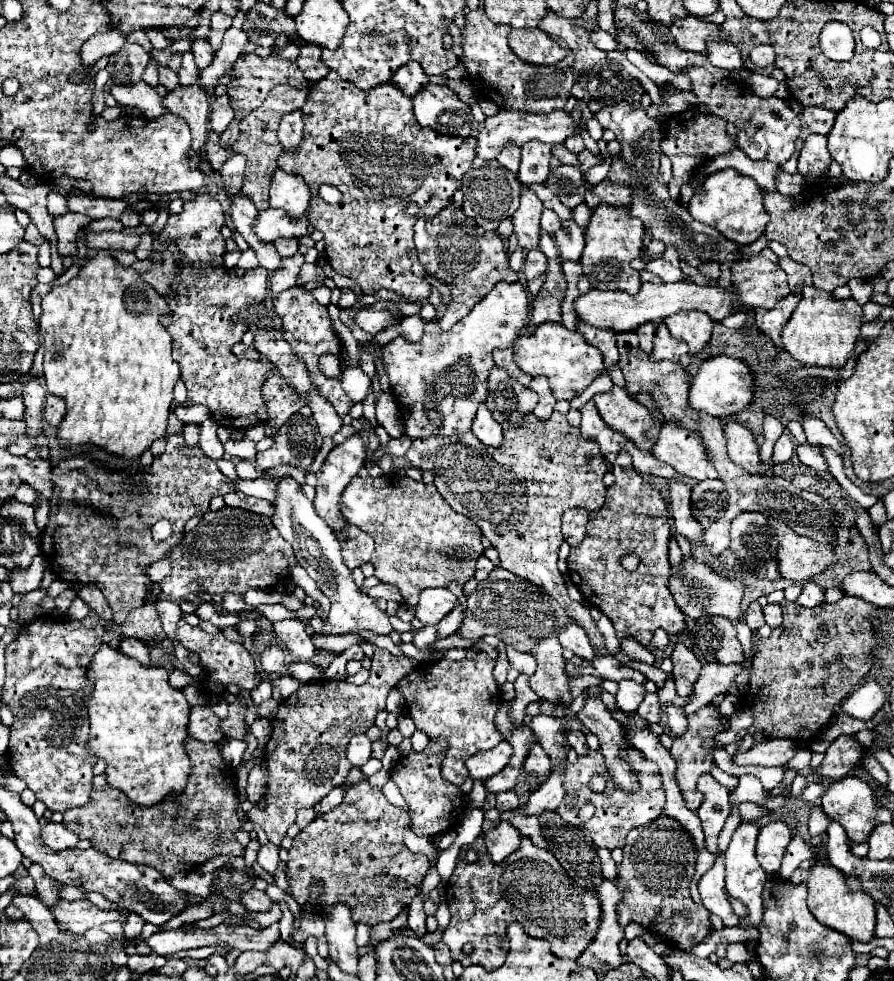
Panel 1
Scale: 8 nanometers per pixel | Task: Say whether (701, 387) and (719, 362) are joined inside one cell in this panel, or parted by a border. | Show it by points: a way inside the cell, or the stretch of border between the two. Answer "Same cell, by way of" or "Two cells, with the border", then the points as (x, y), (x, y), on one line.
Same cell, by way of (709, 375)

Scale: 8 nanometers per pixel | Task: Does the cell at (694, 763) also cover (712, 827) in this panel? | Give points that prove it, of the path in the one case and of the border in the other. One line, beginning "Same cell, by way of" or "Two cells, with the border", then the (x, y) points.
Two cells, with the border (696, 812), (704, 801), (703, 792), (698, 788), (698, 780), (706, 774), (711, 776)

